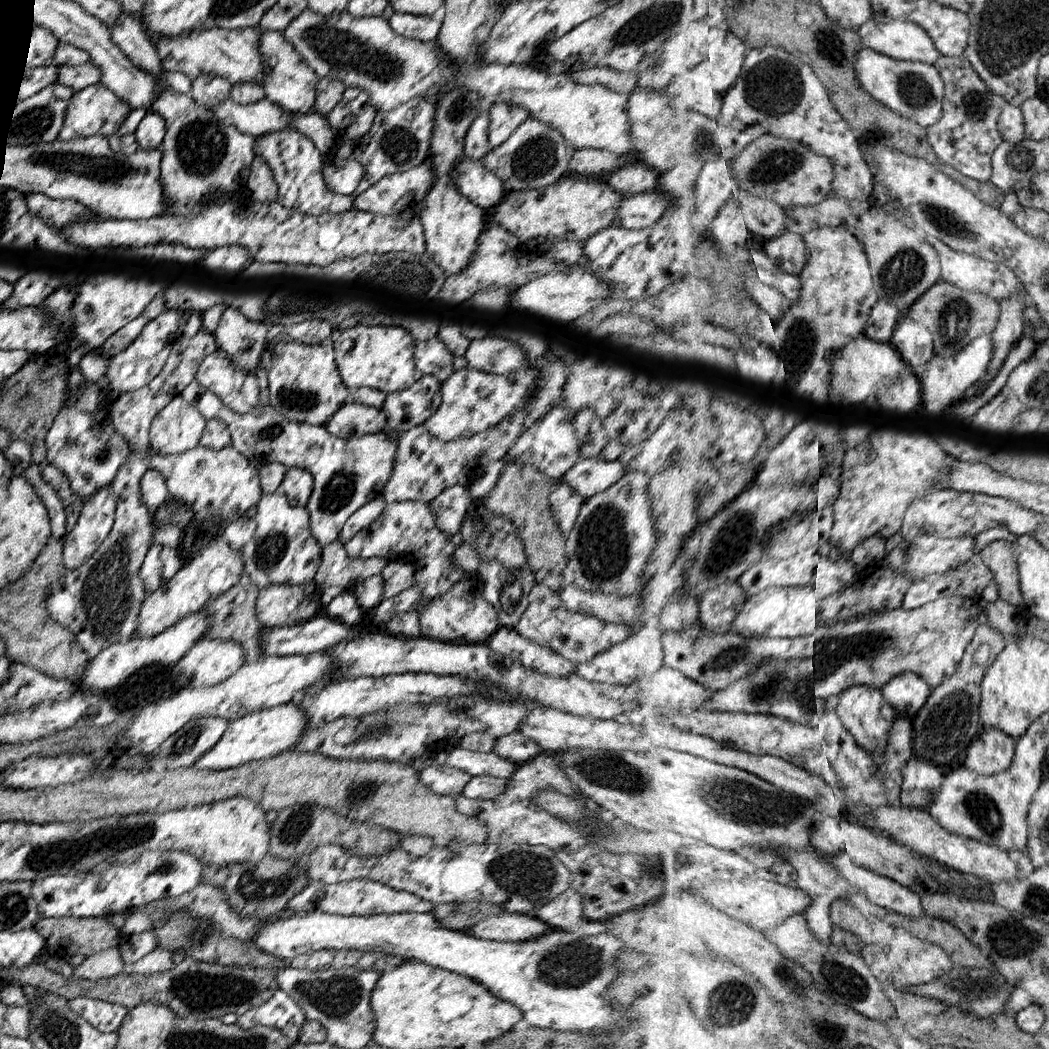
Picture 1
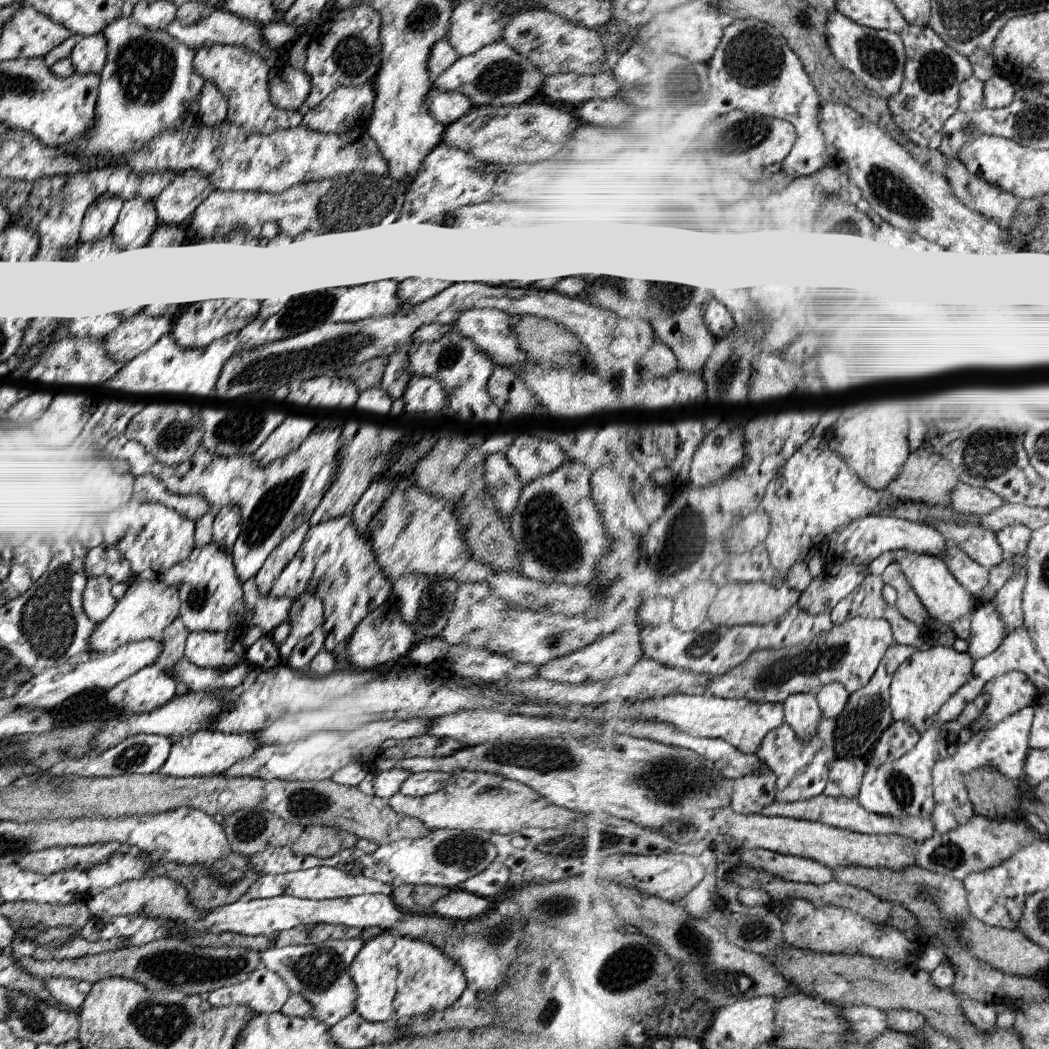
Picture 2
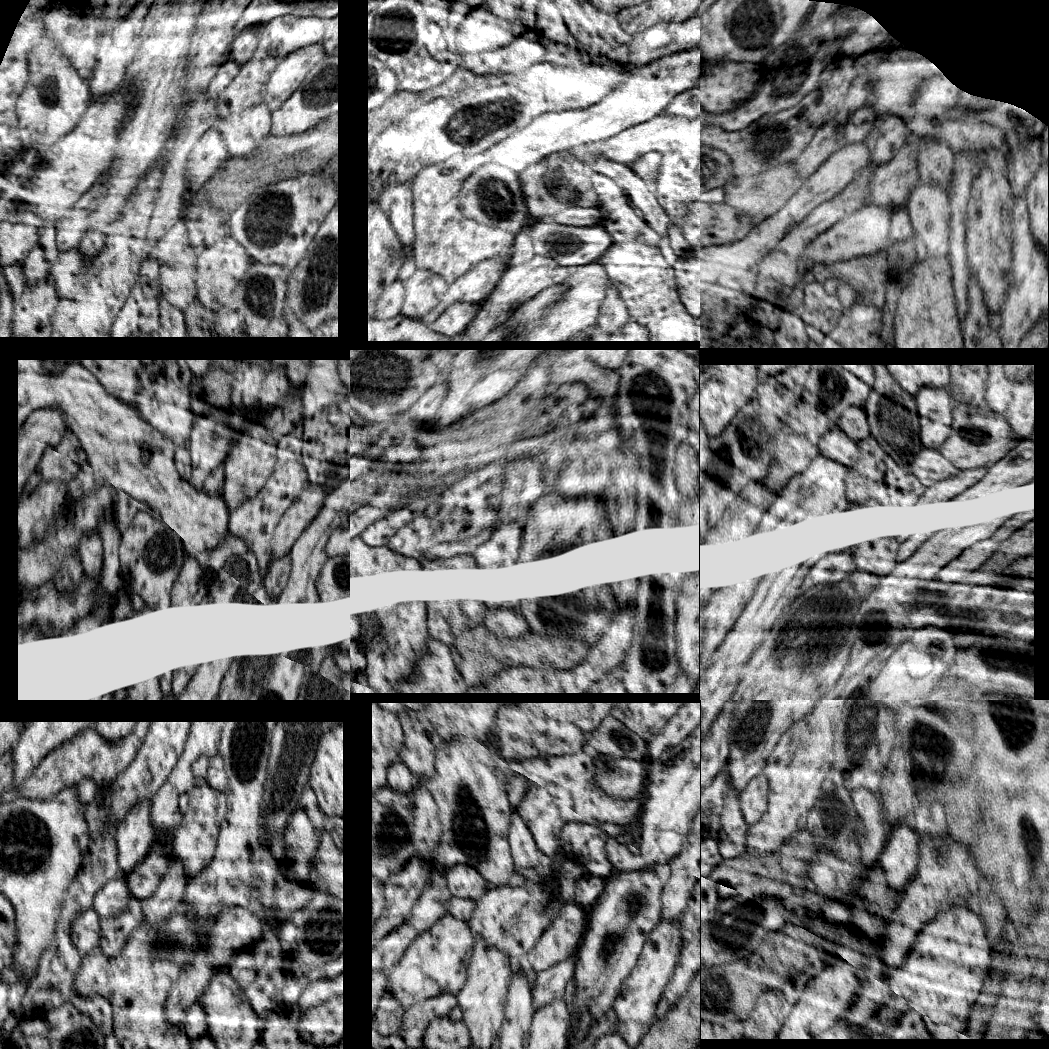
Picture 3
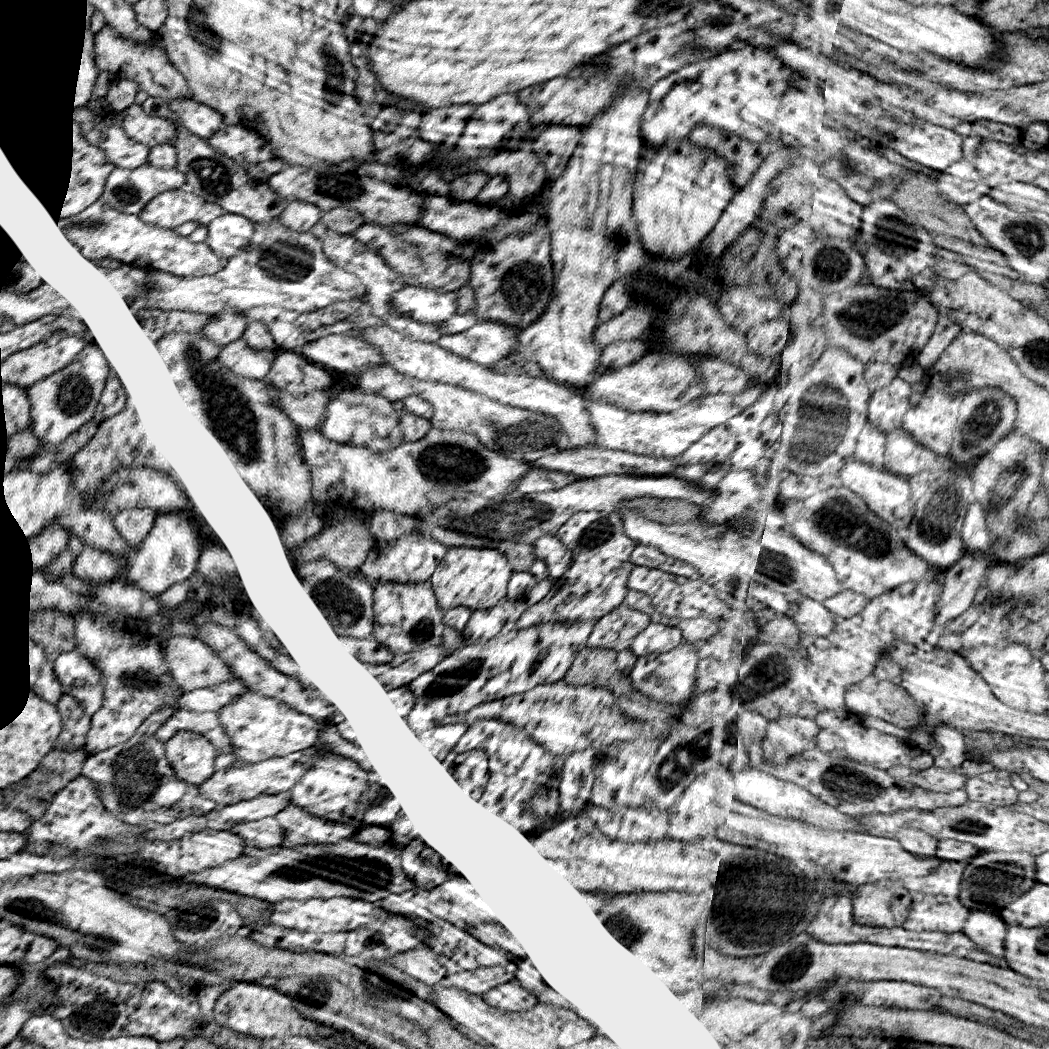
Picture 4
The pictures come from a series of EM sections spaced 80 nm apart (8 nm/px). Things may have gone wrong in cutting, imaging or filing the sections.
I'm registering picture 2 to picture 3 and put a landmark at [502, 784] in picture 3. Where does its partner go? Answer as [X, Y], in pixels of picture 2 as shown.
[336, 491]

